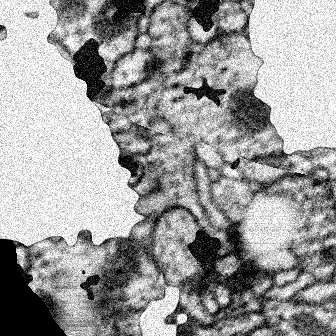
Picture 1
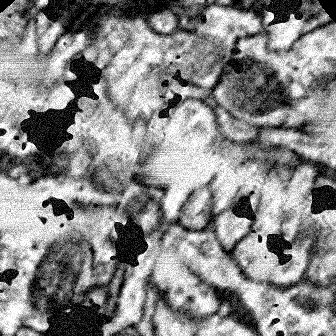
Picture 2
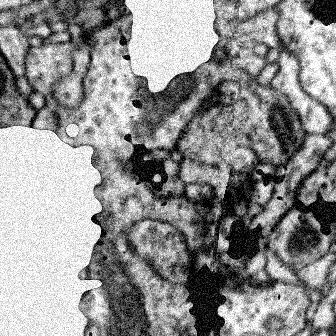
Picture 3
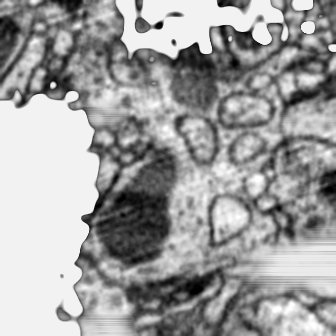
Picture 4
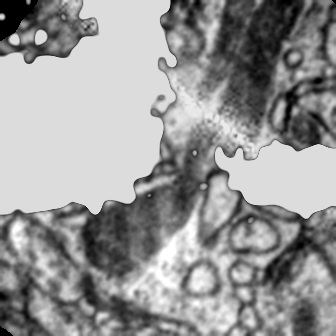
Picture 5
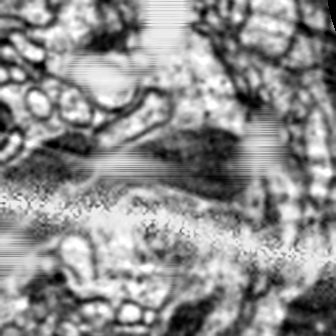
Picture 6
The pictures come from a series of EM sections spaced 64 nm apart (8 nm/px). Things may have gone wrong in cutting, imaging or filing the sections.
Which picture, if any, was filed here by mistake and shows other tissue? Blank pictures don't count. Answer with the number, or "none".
2

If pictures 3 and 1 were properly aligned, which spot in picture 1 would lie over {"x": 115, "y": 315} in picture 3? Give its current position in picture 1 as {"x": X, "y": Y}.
{"x": 105, "y": 269}

